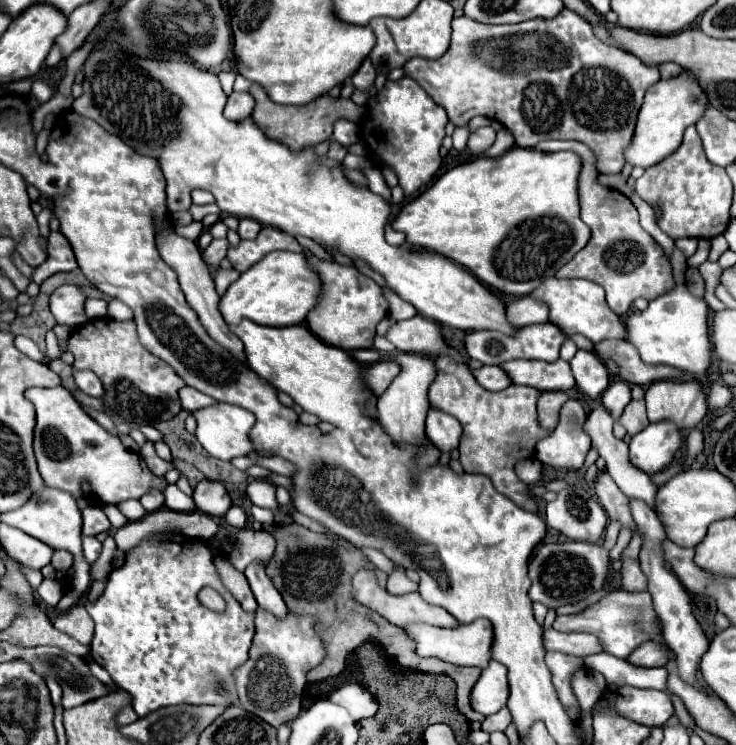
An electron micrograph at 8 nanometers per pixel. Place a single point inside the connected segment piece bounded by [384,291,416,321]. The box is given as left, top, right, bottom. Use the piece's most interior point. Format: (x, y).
(400, 310)

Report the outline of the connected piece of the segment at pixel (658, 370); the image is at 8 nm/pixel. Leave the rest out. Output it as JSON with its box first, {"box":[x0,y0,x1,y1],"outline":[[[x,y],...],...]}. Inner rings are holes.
{"box":[594,339,682,385],"outline":[[[626,339],[614,341],[600,341],[594,345],[594,353],[600,359],[614,359],[616,365],[620,367],[620,377],[628,383],[636,385],[650,385],[656,381],[666,381],[666,379],[680,379],[682,371],[670,365],[658,365],[658,367],[646,367],[638,355],[638,349],[628,343]]]}

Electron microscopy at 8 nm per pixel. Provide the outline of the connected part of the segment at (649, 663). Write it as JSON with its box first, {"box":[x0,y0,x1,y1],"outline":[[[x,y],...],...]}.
{"box":[628,641,666,667],"outline":[[[646,641],[636,647],[628,657],[628,663],[636,667],[662,667],[666,663],[666,647],[656,641]]]}

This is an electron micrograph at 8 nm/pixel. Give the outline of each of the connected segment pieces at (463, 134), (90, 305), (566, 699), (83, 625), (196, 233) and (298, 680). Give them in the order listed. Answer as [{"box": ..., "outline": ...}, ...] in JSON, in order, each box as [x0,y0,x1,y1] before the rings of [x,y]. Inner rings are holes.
[{"box":[452,123,470,149],"outline":[[[468,123],[462,125],[462,127],[456,127],[454,129],[454,135],[452,135],[452,141],[454,141],[454,149],[464,149],[466,147],[466,139],[470,135],[470,129],[468,129]]]},{"box":[84,299,108,319],"outline":[[[88,299],[84,307],[86,307],[86,315],[90,319],[106,317],[108,315],[108,301],[106,299]]]},{"box":[546,651,582,705],"outline":[[[556,651],[546,653],[546,665],[550,667],[552,673],[552,685],[558,693],[558,699],[562,705],[578,705],[576,697],[572,695],[570,689],[570,675],[582,667],[582,659],[574,655],[562,655]]]},{"box":[54,605,94,645],"outline":[[[74,605],[67,612],[57,616],[54,626],[70,634],[79,643],[89,645],[94,634],[92,618],[86,613],[83,605]]]},{"box":[176,221,202,241],"outline":[[[192,221],[190,225],[184,225],[184,227],[176,227],[176,233],[180,235],[180,237],[186,237],[186,239],[190,239],[190,241],[196,241],[198,237],[200,237],[200,233],[202,233],[202,223],[196,223],[196,221]]]},{"box":[234,611,324,727],"outline":[[[256,611],[256,635],[250,649],[250,659],[234,671],[236,687],[240,695],[240,705],[270,723],[272,727],[280,727],[290,723],[300,713],[300,699],[306,685],[306,673],[316,667],[324,659],[322,639],[312,629],[310,617],[298,617],[288,613],[284,621],[276,621],[274,615],[266,615],[266,611]]]}]

